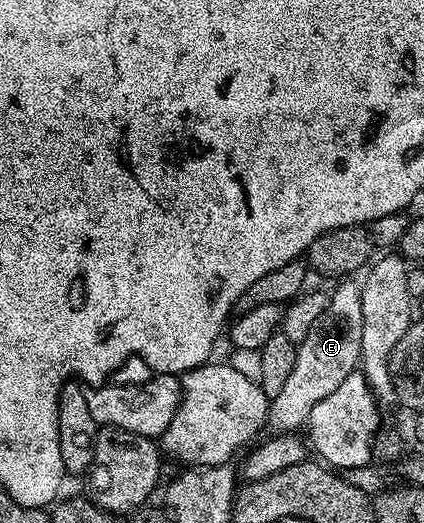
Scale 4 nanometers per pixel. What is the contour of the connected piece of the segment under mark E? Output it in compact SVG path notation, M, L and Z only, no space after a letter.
M343 278L338 281L335 289L330 289L329 299L325 306L325 314L317 318L317 323L313 325L313 330L305 334L305 338L297 345L297 362L293 362L293 371L289 373L289 379L281 389L281 394L270 397L267 410L269 428L275 434L291 434L302 429L307 423L309 414L313 414L313 406L317 402L322 402L326 396L333 394L349 374L353 374L360 367L360 356L362 354L362 290L358 283L354 284L354 279Z

